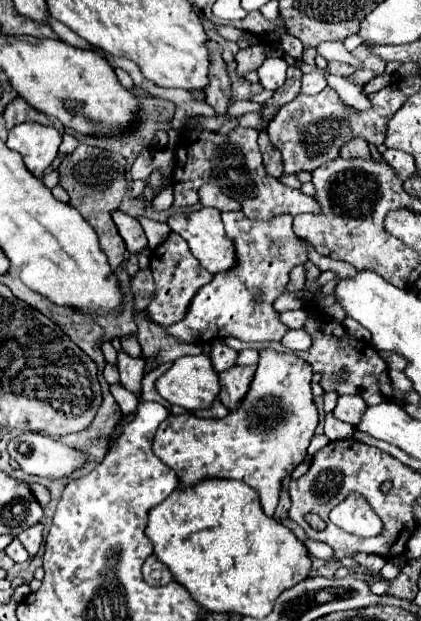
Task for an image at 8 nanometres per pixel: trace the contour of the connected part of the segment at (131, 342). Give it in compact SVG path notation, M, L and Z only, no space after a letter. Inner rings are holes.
M134 334L134 336L124 336L124 340L122 340L122 348L124 348L130 356L136 356L136 358L142 354L142 348L140 348L140 344L138 344L136 334Z

